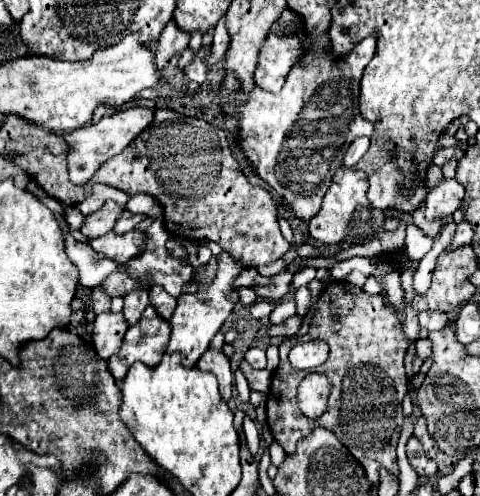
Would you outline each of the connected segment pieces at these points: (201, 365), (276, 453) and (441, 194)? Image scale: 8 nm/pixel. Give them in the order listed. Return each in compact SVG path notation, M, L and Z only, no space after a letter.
M208 349L200 357L200 361L198 361L198 369L210 369L210 373L214 373L218 377L220 393L228 401L230 393L232 393L232 367L230 367L230 359L222 351Z
M274 440L270 444L269 450L270 450L272 464L276 465L276 467L279 467L285 459L286 456L285 451L276 440Z
M442 177L442 181L432 187L426 195L426 217L436 219L436 217L446 217L454 213L464 199L464 187L456 179Z

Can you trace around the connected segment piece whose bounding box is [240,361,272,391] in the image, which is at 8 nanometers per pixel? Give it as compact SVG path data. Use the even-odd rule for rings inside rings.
M242 361L240 367L242 367L244 377L248 379L250 389L256 389L256 391L268 391L270 389L270 379L272 379L270 371L258 371L248 361Z

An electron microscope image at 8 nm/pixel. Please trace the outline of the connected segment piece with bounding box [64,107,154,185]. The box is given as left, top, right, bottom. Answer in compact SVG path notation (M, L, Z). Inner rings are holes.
M134 107L134 109L126 109L122 113L114 113L108 117L102 117L98 123L90 123L84 125L80 129L74 129L70 133L64 133L66 143L70 145L70 155L68 155L68 171L70 171L70 179L76 185L84 185L86 181L90 181L90 177L96 173L96 169L110 157L114 157L116 153L120 153L124 147L130 145L130 141L140 135L154 119L154 109L148 107Z

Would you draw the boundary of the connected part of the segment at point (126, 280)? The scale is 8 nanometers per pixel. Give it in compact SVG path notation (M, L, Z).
M118 271L118 273L112 273L104 283L102 283L104 291L110 295L110 297L116 297L116 295L126 295L130 293L132 289L136 287L142 287L138 281L130 279L124 271Z

